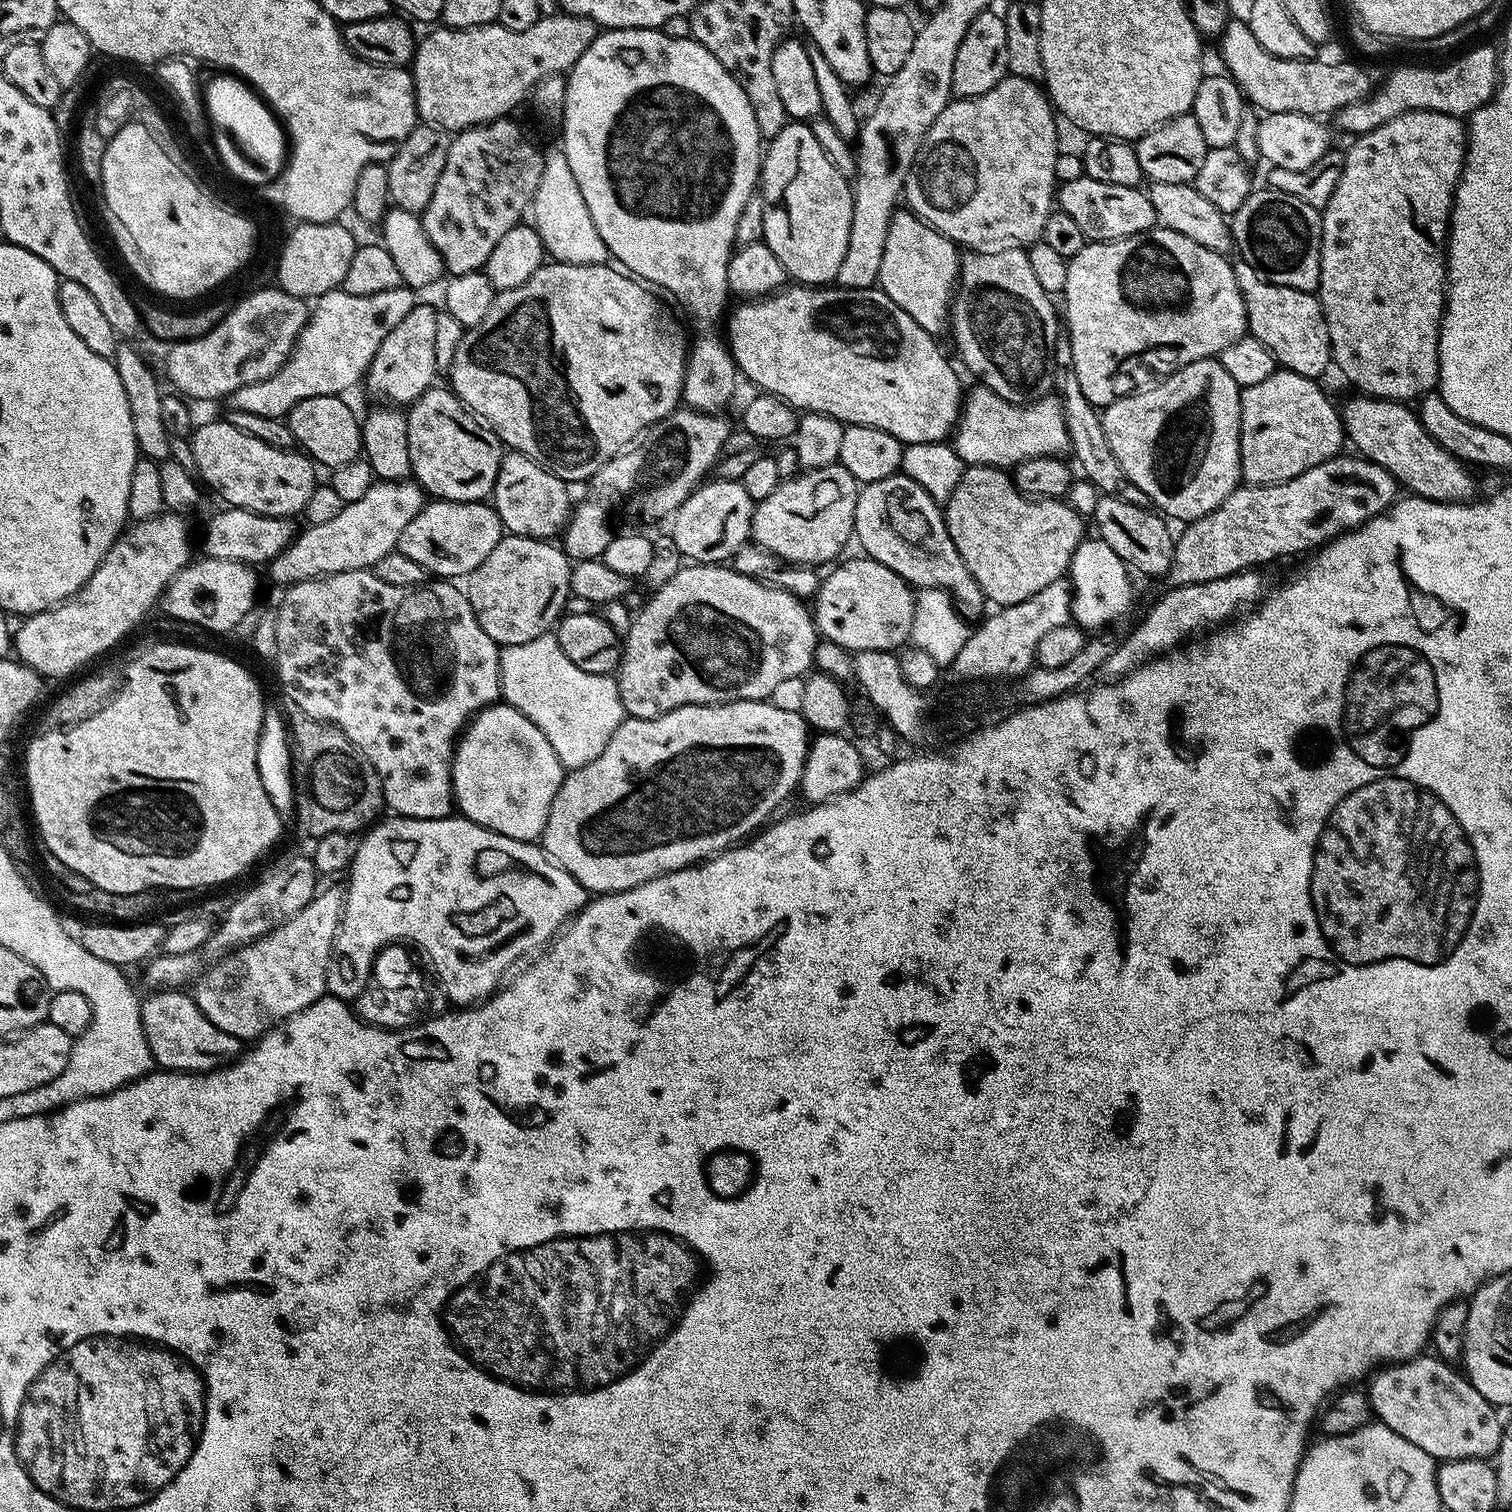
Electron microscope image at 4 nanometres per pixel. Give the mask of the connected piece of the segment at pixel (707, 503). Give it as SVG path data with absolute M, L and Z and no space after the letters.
M714 478L691 492L671 517L670 535L685 561L697 564L728 562L749 543L754 501L738 480Z

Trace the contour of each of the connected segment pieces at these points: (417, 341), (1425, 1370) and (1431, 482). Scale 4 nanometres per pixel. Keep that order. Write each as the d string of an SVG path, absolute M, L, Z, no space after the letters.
M424 302L417 303L416 308L410 310L410 314L406 314L406 318L402 318L402 322L398 322L398 326L394 326L394 330L390 330L390 334L386 334L382 346L378 346L378 354L374 354L372 364L368 368L366 385L368 384L369 390L374 395L384 399L381 401L391 402L396 406L408 406L412 401L417 400L426 389L433 387L435 380L432 379L438 375L434 358L434 334L438 327L436 313L435 307L431 308Z
M1421 1354L1412 1360L1404 1360L1401 1364L1390 1364L1381 1367L1379 1370L1371 1373L1370 1379L1367 1381L1366 1395L1368 1403L1372 1406L1372 1415L1381 1424L1385 1424L1390 1430L1394 1430L1394 1434L1402 1434L1402 1438L1406 1438L1406 1442L1414 1442L1414 1446L1418 1446L1422 1450L1426 1450L1426 1454L1430 1454L1436 1461L1443 1462L1446 1460L1488 1460L1495 1457L1498 1450L1498 1442L1502 1442L1502 1416L1499 1416L1497 1405L1490 1403L1486 1398L1482 1398L1482 1394L1478 1394L1478 1390L1474 1390L1474 1386L1469 1382L1467 1376L1456 1372L1451 1363L1445 1362L1432 1354Z
M1354 395L1344 406L1341 405L1341 420L1347 441L1353 443L1365 459L1382 466L1399 485L1405 485L1409 493L1427 500L1468 502L1477 495L1476 480L1468 473L1471 471L1464 461L1451 456L1430 438L1417 413L1413 409L1411 411L1409 405L1403 401Z

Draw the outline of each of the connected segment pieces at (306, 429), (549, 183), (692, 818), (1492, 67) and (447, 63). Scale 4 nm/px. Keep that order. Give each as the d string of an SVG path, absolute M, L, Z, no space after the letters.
M343 395L306 398L306 402L298 402L298 406L294 406L294 410L290 410L286 417L293 441L317 465L325 464L328 470L346 466L346 462L354 462L362 452L361 421L358 418L356 420L351 406L344 399Z
M556 150L545 159L542 182L532 200L530 220L542 238L545 253L553 261L603 264L609 259L606 242L602 242L598 230L594 230L594 218L590 218L586 202L582 202L582 190L578 190L578 182L574 182L574 174L570 174L570 162L566 162L563 151Z
M768 700L691 704L690 706L678 706L666 714L655 716L649 720L625 718L618 726L618 730L614 730L610 742L606 742L606 750L602 750L602 754L598 754L598 758L594 758L594 762L586 762L586 766L573 768L565 775L564 781L560 783L558 794L554 798L554 806L550 806L550 818L546 818L546 826L544 833L540 835L539 843L548 857L559 868L566 870L566 874L574 877L589 894L625 892L634 886L642 886L642 882L650 882L654 878L665 876L667 872L695 866L715 856L716 853L733 847L737 842L751 837L769 819L767 816L791 792L797 791L809 747L810 729L803 716L790 710L778 710L778 706L774 706Z
M1484 44L1481 48L1472 48L1465 56L1460 56L1457 60L1452 60L1449 64L1444 64L1441 68L1396 68L1384 81L1377 83L1374 90L1364 100L1354 102L1346 106L1341 112L1335 113L1335 127L1341 128L1344 132L1352 132L1353 137L1362 135L1363 132L1374 130L1390 118L1398 118L1398 114L1406 114L1414 110L1430 110L1438 114L1450 114L1461 118L1471 117L1473 112L1477 112L1485 102L1491 100L1496 94L1498 83L1498 52L1494 47Z
M561 14L559 16L541 16L538 22L534 22L534 26L528 27L526 30L506 30L506 26L502 26L499 22L495 24L487 24L481 28L446 28L436 26L431 29L432 32L428 37L421 39L416 46L416 55L413 56L410 65L412 74L412 85L416 91L416 114L423 123L430 125L432 128L443 128L449 134L455 134L464 131L466 128L475 128L478 124L488 124L491 120L503 120L512 111L519 106L523 100L527 101L532 95L532 89L536 87L536 83L547 76L558 76L567 73L572 65L578 62L578 58L582 58L584 51L596 40L598 35L598 26L593 20L587 20L581 16L569 16Z

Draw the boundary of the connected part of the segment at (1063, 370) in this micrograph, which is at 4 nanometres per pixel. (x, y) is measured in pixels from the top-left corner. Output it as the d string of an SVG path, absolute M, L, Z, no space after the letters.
M1057 331L1052 357L1056 363L1054 392L1059 396L1060 405L1064 411L1070 456L1074 464L1074 459L1076 459L1075 467L1078 472L1078 467L1080 467L1079 475L1083 479L1089 480L1101 496L1122 498L1122 502L1134 502L1134 506L1149 507L1148 496L1142 494L1142 490L1138 490L1138 486L1134 486L1134 482L1130 482L1130 478L1126 478L1118 458L1114 458L1114 450L1110 450L1110 442L1106 442L1106 430L1100 421L1101 413L1095 404L1088 401L1086 394L1082 394L1082 390L1078 386L1078 374L1074 374L1074 358L1067 331Z

